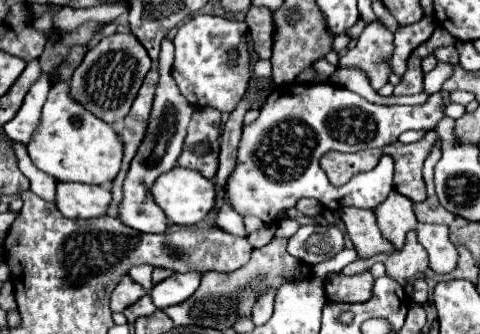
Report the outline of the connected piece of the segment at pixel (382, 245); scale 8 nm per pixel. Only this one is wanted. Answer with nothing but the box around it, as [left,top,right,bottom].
[341,207,395,258]

